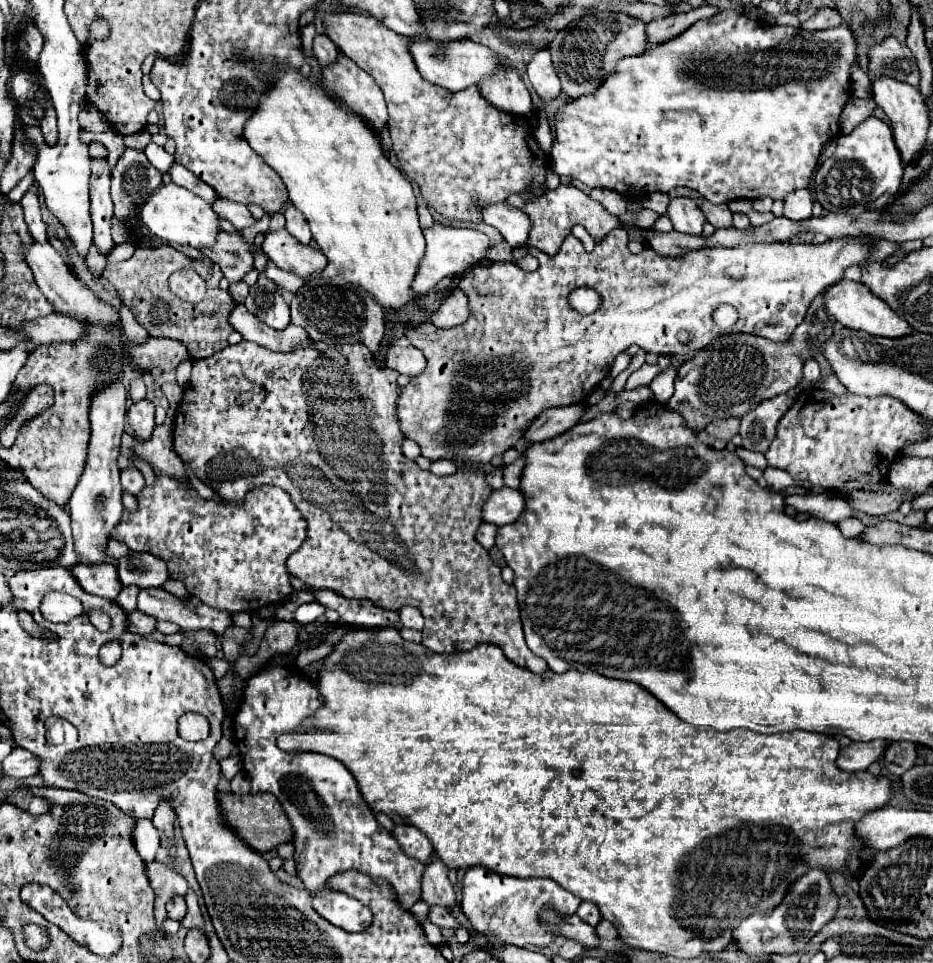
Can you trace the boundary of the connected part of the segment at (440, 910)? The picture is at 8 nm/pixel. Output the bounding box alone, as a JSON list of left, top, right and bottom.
[429,905,461,929]

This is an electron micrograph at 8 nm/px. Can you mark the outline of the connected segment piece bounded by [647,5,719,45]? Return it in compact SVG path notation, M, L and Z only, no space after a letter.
M703 5L699 9L691 9L687 13L681 13L681 15L667 15L663 19L655 19L651 23L647 23L647 37L649 37L649 43L651 45L661 45L661 43L667 43L671 39L675 39L677 35L685 33L691 23L703 19L703 17L711 17L719 11L719 7L715 5Z

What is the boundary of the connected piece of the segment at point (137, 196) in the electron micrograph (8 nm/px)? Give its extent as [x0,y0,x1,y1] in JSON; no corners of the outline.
[111,149,163,225]

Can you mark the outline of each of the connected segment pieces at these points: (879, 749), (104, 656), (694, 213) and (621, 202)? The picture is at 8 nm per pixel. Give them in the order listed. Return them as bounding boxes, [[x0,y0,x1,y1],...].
[[837,741,885,771],[99,641,121,666],[667,197,705,235],[591,189,627,215]]

